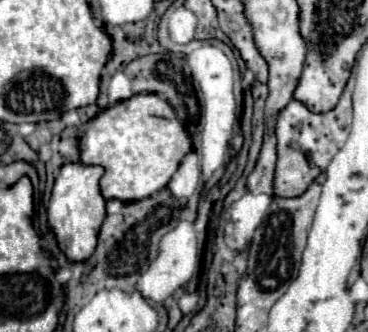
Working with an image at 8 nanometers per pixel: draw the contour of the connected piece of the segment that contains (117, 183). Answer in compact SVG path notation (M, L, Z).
M139 93L131 99L121 101L115 107L103 109L89 125L85 135L81 137L81 161L87 165L101 165L105 173L101 177L101 193L105 199L121 199L121 201L139 201L151 197L153 193L165 189L183 157L193 151L191 137L183 123L175 117L169 101L155 93Z

